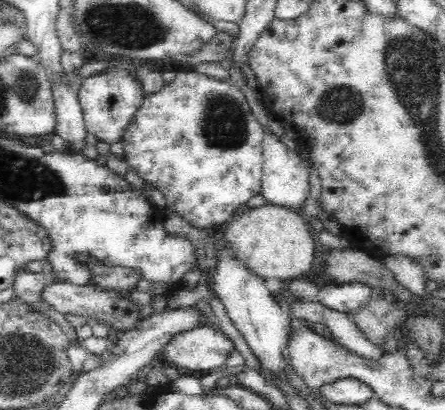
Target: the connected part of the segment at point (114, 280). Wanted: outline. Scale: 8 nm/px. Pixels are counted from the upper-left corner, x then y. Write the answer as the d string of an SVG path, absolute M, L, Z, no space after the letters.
M75 254L77 260L91 268L93 272L93 282L95 286L107 288L108 290L123 291L125 293L133 292L137 284L142 280L141 270L137 268L126 268L125 266L105 266L89 254Z

